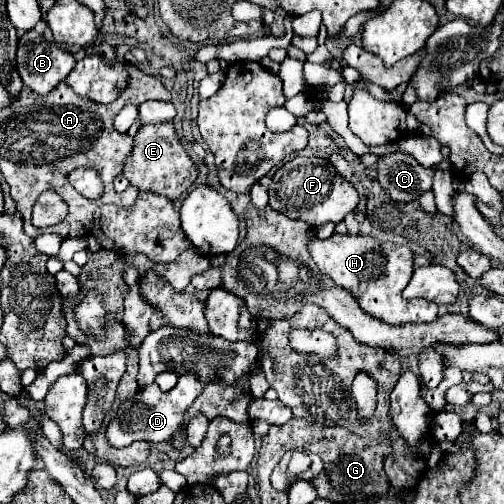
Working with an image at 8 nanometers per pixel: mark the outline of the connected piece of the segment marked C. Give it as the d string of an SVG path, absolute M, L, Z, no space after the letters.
M393 150L377 156L375 178L391 196L391 200L399 204L409 204L431 190L433 172L421 166L407 152Z

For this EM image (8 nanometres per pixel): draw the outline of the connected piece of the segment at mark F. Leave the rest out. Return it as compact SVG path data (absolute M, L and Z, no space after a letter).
M293 158L273 174L269 186L269 204L287 218L305 220L311 226L323 222L341 222L345 214L353 212L359 202L357 190L343 180L337 170L323 158Z

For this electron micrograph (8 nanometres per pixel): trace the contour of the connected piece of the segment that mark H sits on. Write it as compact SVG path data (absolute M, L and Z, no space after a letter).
M333 234L331 238L313 238L307 244L307 250L313 262L323 274L327 274L337 286L351 290L359 306L387 322L387 324L405 324L405 322L431 322L437 318L437 306L427 300L403 300L401 292L409 284L413 274L413 252L407 246L397 246L393 242L379 242L373 236L361 234Z

